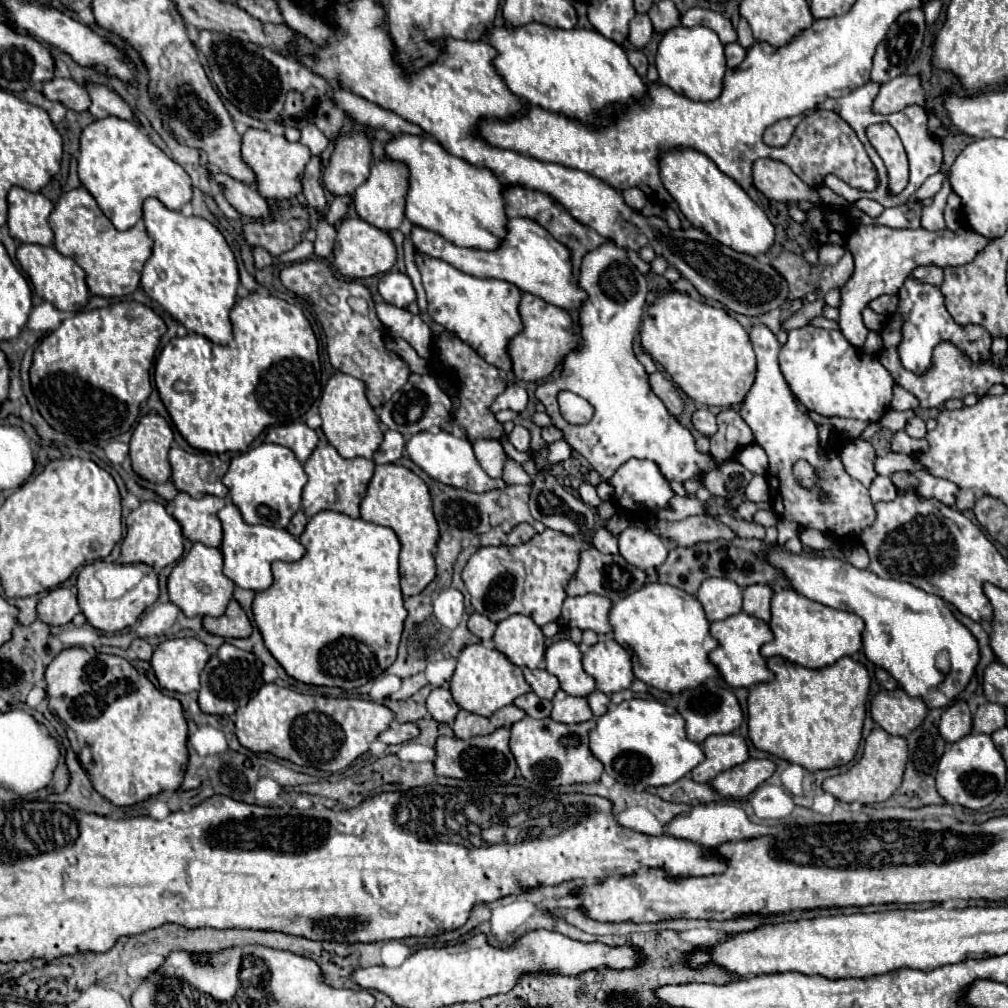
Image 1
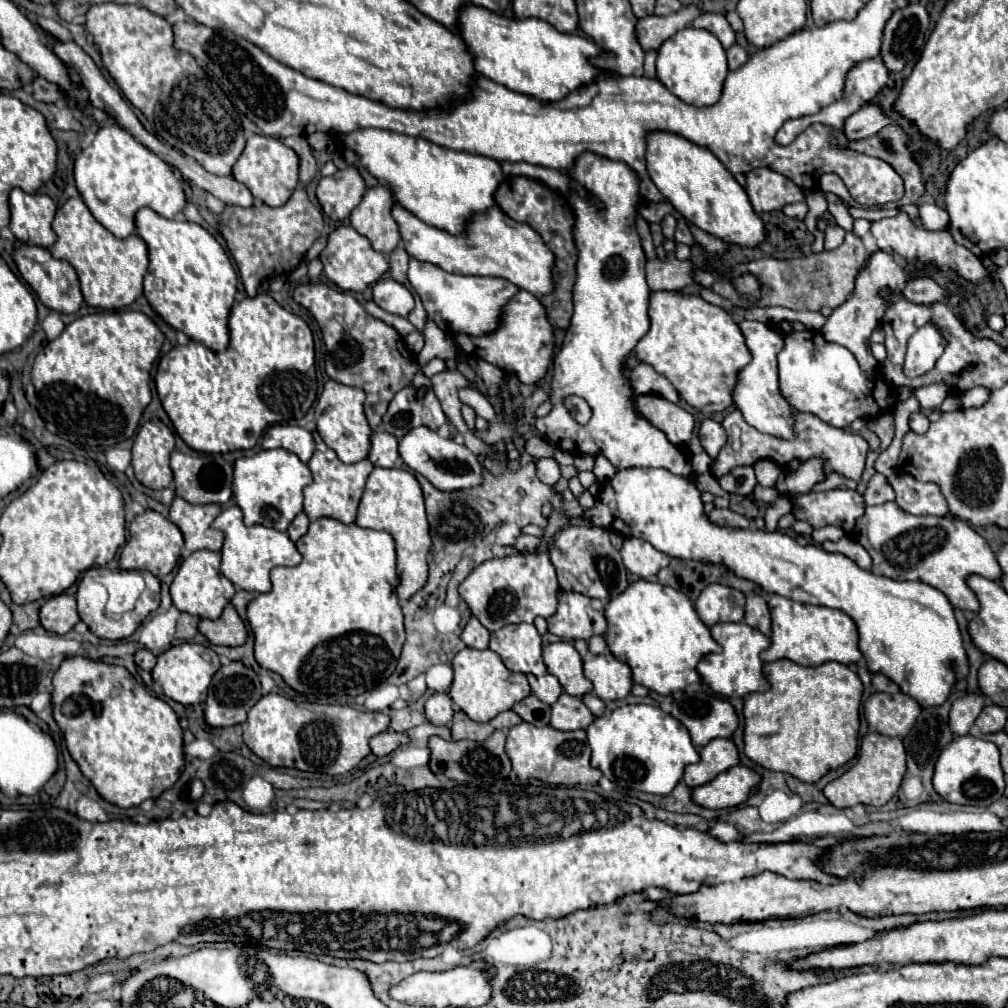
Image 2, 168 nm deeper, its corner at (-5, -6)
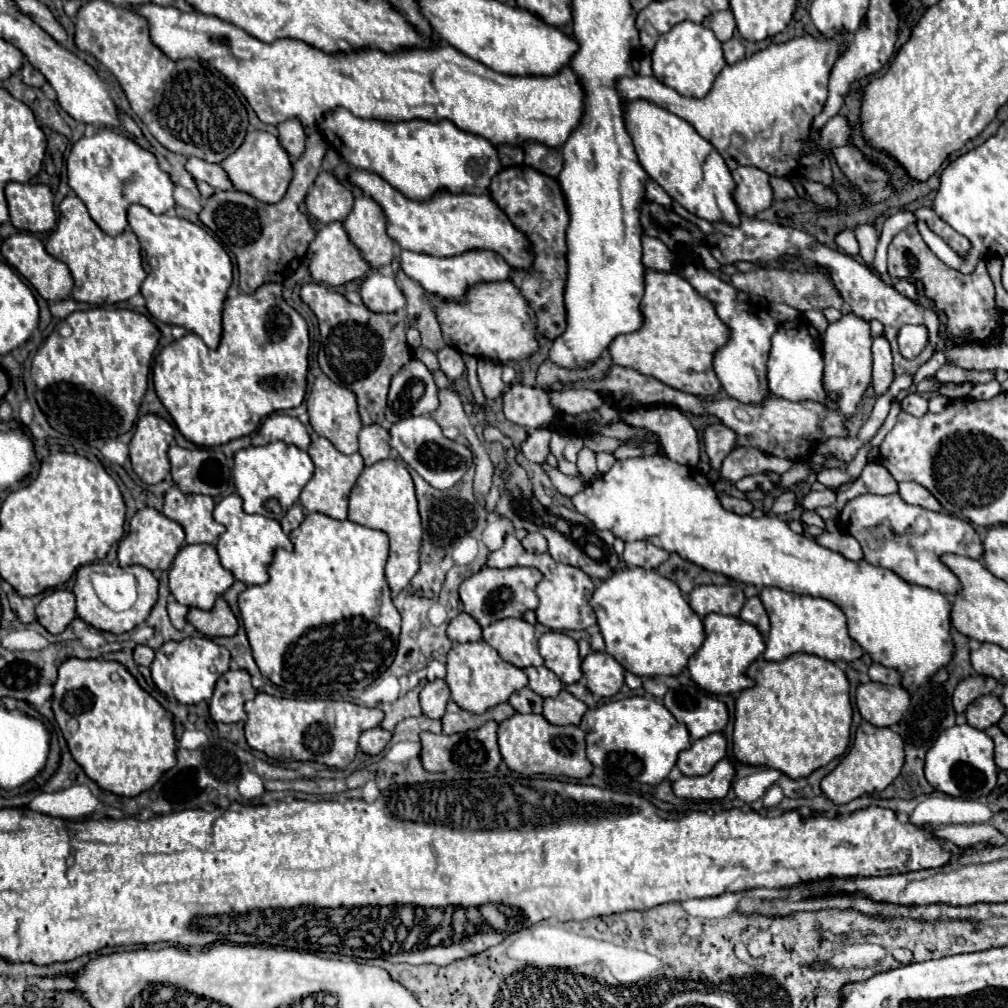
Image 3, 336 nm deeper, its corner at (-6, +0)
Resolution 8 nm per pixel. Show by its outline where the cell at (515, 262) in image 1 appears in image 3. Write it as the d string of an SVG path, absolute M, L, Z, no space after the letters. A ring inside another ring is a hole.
M354 169L348 175L348 183L362 189L364 195L372 197L382 207L386 217L386 233L402 249L436 257L450 257L470 249L490 249L500 253L512 267L532 267L532 253L526 237L508 221L504 211L492 201L490 195L454 195L450 191L438 191L426 201L412 201L380 175L366 169Z

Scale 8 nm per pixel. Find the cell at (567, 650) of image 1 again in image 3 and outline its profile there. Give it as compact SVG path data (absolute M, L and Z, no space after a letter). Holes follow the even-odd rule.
M548 631L538 639L538 649L546 661L546 667L554 671L564 685L580 681L582 669L578 643L572 637L560 631Z

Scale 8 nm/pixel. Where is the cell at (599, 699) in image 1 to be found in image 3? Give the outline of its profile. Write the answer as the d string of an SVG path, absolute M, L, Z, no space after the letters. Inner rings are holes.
M578 681L578 683L572 683L572 685L566 685L564 687L568 693L572 693L576 699L580 699L580 701L584 701L590 709L594 709L596 705L598 705L598 699L586 689L586 685L582 683L582 681Z

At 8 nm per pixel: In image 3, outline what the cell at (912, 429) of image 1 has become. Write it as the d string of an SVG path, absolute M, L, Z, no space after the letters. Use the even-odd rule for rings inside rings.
M910 393L902 399L902 409L914 417L922 417L928 411L928 401L918 393Z

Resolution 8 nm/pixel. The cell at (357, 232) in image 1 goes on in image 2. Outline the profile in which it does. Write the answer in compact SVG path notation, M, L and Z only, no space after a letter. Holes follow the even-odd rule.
M341 225L335 231L331 231L327 247L321 253L321 261L325 265L323 273L327 275L327 279L339 285L343 291L363 291L367 285L379 281L389 271L387 255L375 251L369 239L357 233L351 225Z

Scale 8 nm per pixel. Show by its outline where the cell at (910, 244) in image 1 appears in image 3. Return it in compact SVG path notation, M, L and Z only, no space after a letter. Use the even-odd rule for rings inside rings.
M848 313L840 321L830 323L824 333L824 389L828 397L836 403L836 413L844 419L850 419L860 403L866 387L872 381L872 337L870 323Z

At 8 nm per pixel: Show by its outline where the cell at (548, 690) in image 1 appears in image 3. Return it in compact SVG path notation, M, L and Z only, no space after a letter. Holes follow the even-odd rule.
M526 667L526 675L530 679L528 687L540 697L556 697L562 691L560 679L546 667Z

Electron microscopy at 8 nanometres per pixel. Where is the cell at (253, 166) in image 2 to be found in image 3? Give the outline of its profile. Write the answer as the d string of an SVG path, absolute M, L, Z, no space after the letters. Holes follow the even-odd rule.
M250 131L240 149L228 155L220 165L228 173L228 179L232 181L236 191L244 191L264 203L278 203L284 197L292 179L288 153L282 149L280 141L266 131Z

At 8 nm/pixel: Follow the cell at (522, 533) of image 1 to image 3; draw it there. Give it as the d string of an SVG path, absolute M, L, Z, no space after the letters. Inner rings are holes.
M528 533L522 539L522 545L530 553L546 553L548 551L548 543L546 543L546 539L540 533Z

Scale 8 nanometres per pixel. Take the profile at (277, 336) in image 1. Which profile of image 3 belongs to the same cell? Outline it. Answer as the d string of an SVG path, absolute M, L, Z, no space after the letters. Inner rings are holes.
M264 283L256 293L240 293L224 301L222 311L222 341L216 351L210 351L194 333L174 339L154 359L154 389L162 405L172 415L180 433L200 447L224 445L232 439L250 435L258 429L262 419L274 411L298 407L306 393L308 371L308 327L304 317L282 299L280 283Z

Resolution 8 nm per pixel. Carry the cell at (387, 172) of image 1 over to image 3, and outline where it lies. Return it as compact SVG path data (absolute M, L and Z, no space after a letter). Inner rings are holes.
M358 197L352 213L344 221L344 229L370 267L380 269L392 261L394 241L386 233L384 213L374 199Z

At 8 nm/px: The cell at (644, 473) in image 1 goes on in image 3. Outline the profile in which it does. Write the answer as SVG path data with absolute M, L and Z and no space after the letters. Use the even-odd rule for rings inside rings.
M666 455L618 459L618 461L612 465L612 469L610 469L608 473L598 475L596 479L588 481L588 483L584 485L584 489L582 489L580 493L576 493L574 497L570 497L570 499L572 499L574 509L576 509L578 513L586 515L586 517L592 521L592 525L594 525L596 529L608 529L608 531L614 533L614 537L620 537L622 541L638 541L638 539L652 541L652 545L656 545L656 547L660 547L660 549L664 549L664 551L668 551L668 553L678 553L678 555L684 557L686 561L692 561L692 563L696 563L696 565L700 565L700 567L704 567L704 569L708 569L708 571L712 571L712 573L722 573L722 575L726 575L726 577L730 577L730 579L734 579L734 581L738 581L738 583L756 585L756 587L778 587L778 589L784 589L784 591L790 591L790 593L822 597L822 599L828 599L828 601L836 603L836 605L842 609L842 613L846 615L846 619L848 619L848 633L850 633L850 637L852 637L864 651L868 651L868 655L872 657L874 663L880 663L880 665L898 669L898 671L902 673L902 677L904 677L904 679L902 679L902 685L904 685L908 691L914 691L916 687L924 685L940 667L946 667L946 665L950 663L950 659L952 659L954 643L952 643L952 637L950 637L950 603L946 601L946 597L944 597L942 593L938 593L938 591L934 591L934 589L928 589L928 587L912 585L912 583L900 579L896 573L892 573L892 571L888 571L888 569L874 567L874 565L870 565L870 563L864 561L864 559L862 559L862 561L850 561L850 559L846 559L844 555L834 553L834 551L830 551L830 549L818 545L814 539L810 539L810 537L806 537L806 535L794 533L794 531L788 527L788 523L784 523L784 521L778 519L778 517L768 517L768 515L764 515L764 517L760 517L760 519L754 519L754 517L750 517L750 515L736 515L736 513L732 513L732 511L726 511L726 509L720 505L720 501L718 501L718 495L716 495L716 491L714 491L714 487L712 487L712 481L710 481L704 473L700 473L698 469L692 469L692 467L684 467L684 465L680 465L680 463L672 461L672 459L668 459Z

